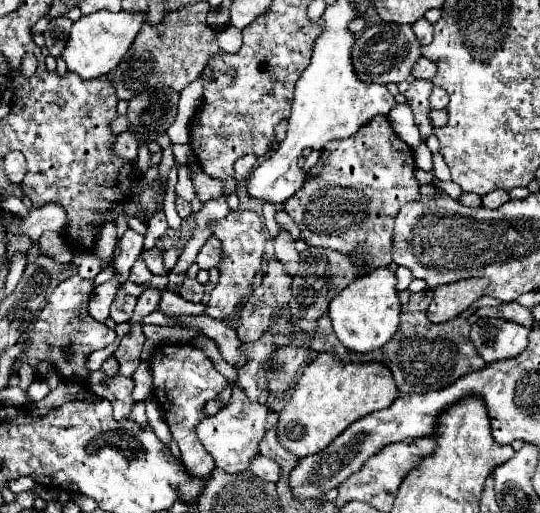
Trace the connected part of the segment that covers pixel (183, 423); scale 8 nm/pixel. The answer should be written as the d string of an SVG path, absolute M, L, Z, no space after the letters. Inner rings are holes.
M194 344L160 346L160 348L156 348L152 364L150 364L150 370L152 370L154 398L160 402L162 412L164 412L164 420L166 420L166 424L170 428L170 434L180 446L182 464L186 468L186 472L192 478L208 480L208 476L212 474L216 464L214 464L212 456L200 444L200 440L196 436L196 426L208 416L204 412L204 404L208 400L216 398L224 390L226 378L220 376L220 372L212 366L212 362L206 356L206 352L196 348Z

